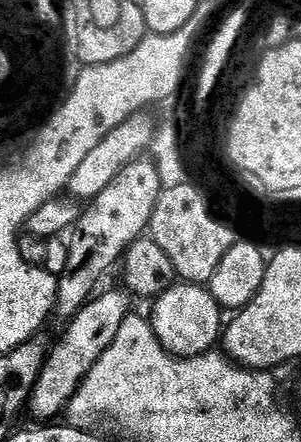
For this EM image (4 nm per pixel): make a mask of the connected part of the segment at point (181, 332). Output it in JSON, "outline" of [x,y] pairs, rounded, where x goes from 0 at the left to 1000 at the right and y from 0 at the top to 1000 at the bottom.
{"outline":[[[585,638],[545,656],[512,688],[515,699],[505,701],[502,715],[495,713],[495,731],[528,781],[568,803],[598,810],[664,805],[674,796],[704,794],[731,776],[748,715],[724,683],[708,674],[698,649]]]}

